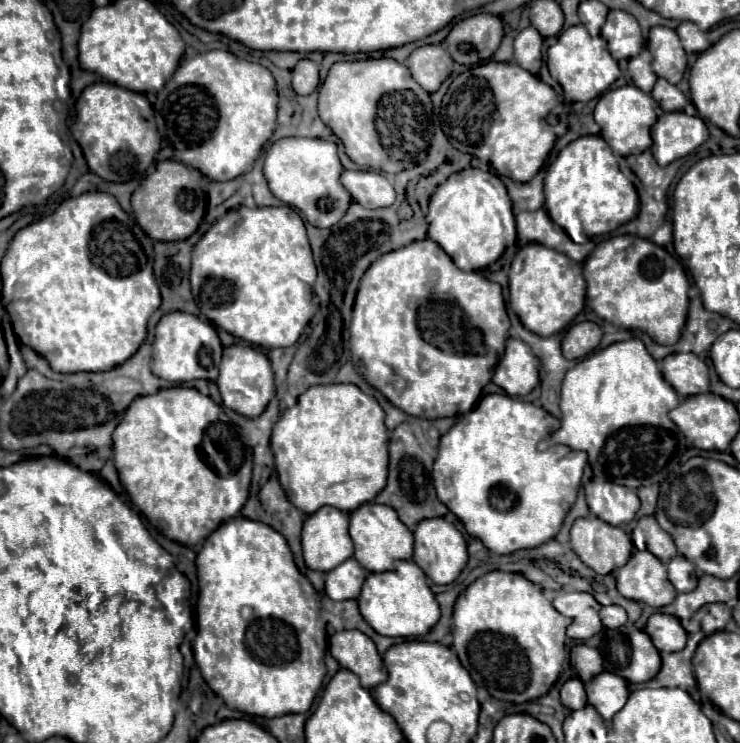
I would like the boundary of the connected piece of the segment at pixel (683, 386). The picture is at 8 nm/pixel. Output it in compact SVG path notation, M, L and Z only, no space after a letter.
M669 354L661 360L661 372L681 398L709 390L709 368L697 354Z

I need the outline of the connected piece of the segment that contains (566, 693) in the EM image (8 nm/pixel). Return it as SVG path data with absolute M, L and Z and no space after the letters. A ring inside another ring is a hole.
M569 678L561 688L561 704L569 710L579 710L587 704L585 688L579 678Z

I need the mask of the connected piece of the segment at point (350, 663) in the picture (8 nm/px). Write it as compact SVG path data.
M341 630L329 638L331 656L359 676L363 688L375 688L387 680L383 660L369 636L359 630Z

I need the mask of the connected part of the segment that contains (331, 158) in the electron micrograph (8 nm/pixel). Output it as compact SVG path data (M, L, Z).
M281 138L269 148L263 166L271 194L299 210L317 228L337 224L351 204L349 192L339 182L341 172L343 166L337 156L337 144L319 138Z

